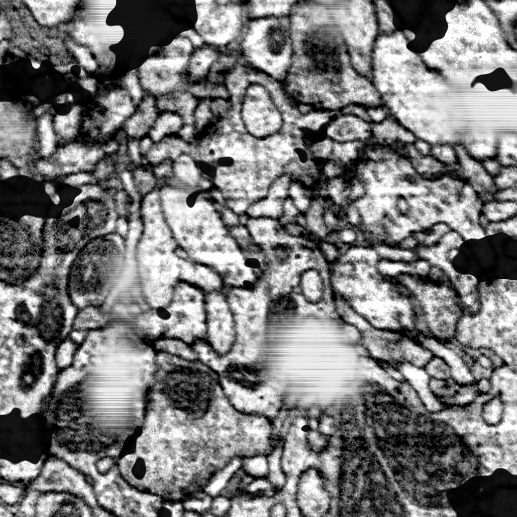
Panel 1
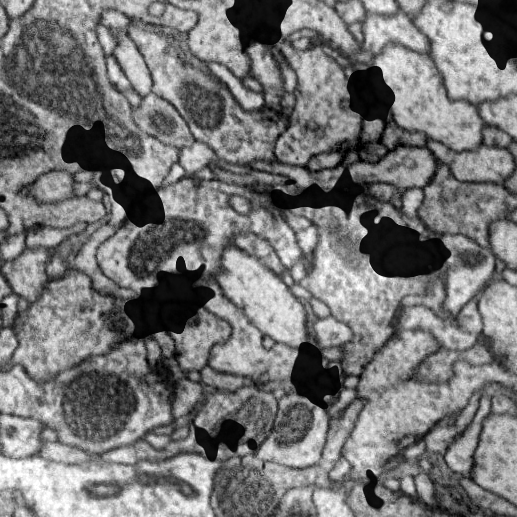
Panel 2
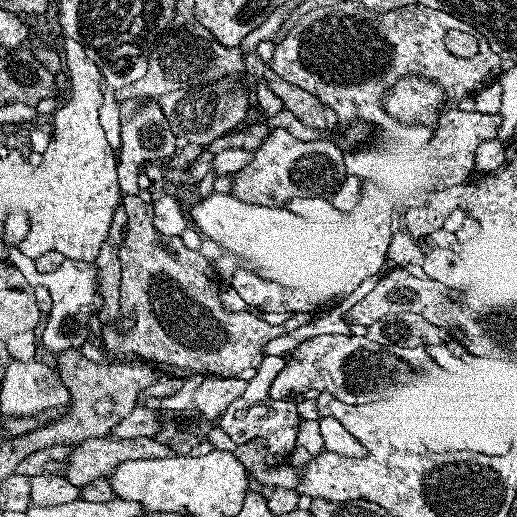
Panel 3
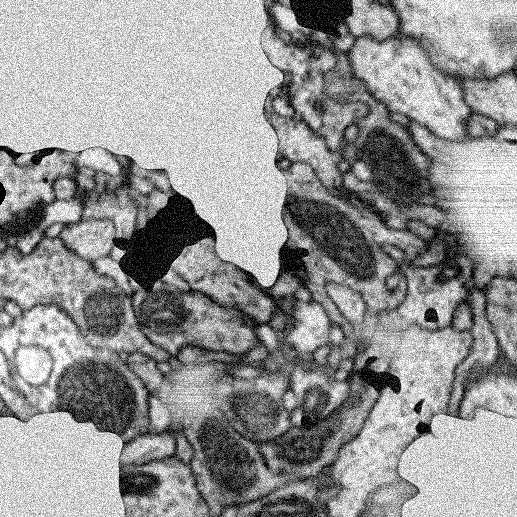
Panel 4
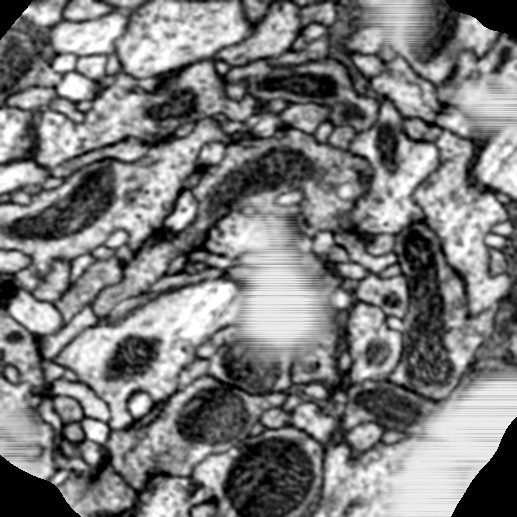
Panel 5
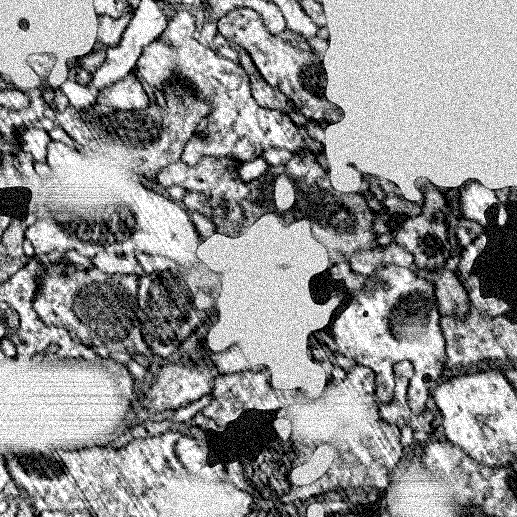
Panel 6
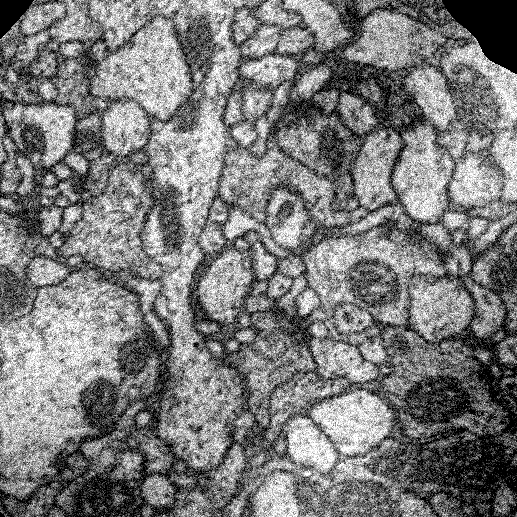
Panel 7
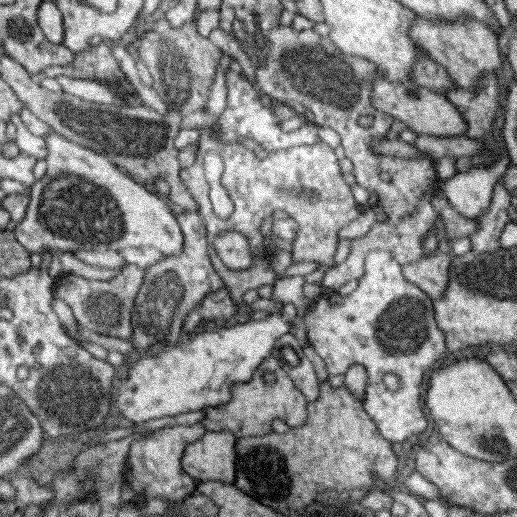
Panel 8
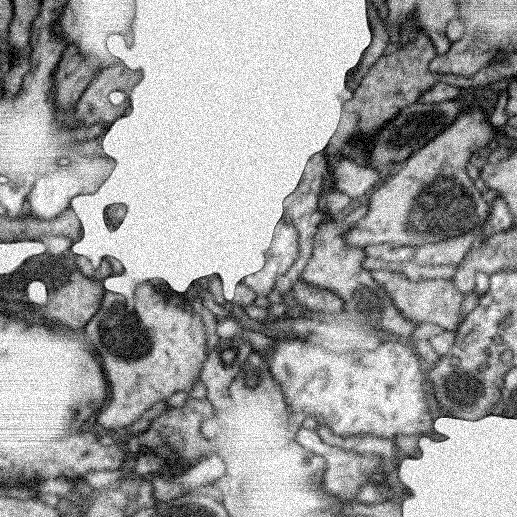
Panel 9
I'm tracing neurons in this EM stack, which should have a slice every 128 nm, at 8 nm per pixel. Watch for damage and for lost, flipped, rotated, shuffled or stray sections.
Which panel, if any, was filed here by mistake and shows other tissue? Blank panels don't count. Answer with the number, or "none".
7

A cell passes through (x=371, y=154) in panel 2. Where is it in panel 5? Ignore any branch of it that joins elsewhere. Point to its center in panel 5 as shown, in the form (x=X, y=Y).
(x=82, y=214)

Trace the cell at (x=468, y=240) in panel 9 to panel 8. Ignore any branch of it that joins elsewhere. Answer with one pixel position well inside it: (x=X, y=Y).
(x=111, y=260)

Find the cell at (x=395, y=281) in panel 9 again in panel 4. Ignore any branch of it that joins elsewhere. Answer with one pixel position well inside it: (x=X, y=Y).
(x=49, y=275)

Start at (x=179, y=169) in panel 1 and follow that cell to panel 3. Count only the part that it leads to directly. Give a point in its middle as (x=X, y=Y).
(x=168, y=218)

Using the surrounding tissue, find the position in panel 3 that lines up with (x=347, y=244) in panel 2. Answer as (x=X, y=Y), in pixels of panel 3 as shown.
(x=188, y=318)

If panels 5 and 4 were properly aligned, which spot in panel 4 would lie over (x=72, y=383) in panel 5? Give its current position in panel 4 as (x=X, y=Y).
(x=73, y=183)

